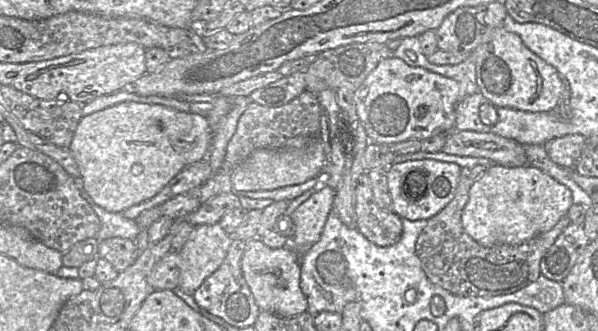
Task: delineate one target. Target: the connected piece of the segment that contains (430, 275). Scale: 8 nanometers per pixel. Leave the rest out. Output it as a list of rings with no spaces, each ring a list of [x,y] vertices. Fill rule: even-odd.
[[[482,165],[461,168],[459,183],[453,199],[438,214],[428,219],[427,225],[416,241],[415,252],[428,280],[459,297],[509,295],[535,282],[541,275],[542,257],[571,223],[566,215],[551,230],[524,243],[481,246],[464,231],[461,215],[468,201],[472,184],[484,173],[485,169],[486,167]]]

